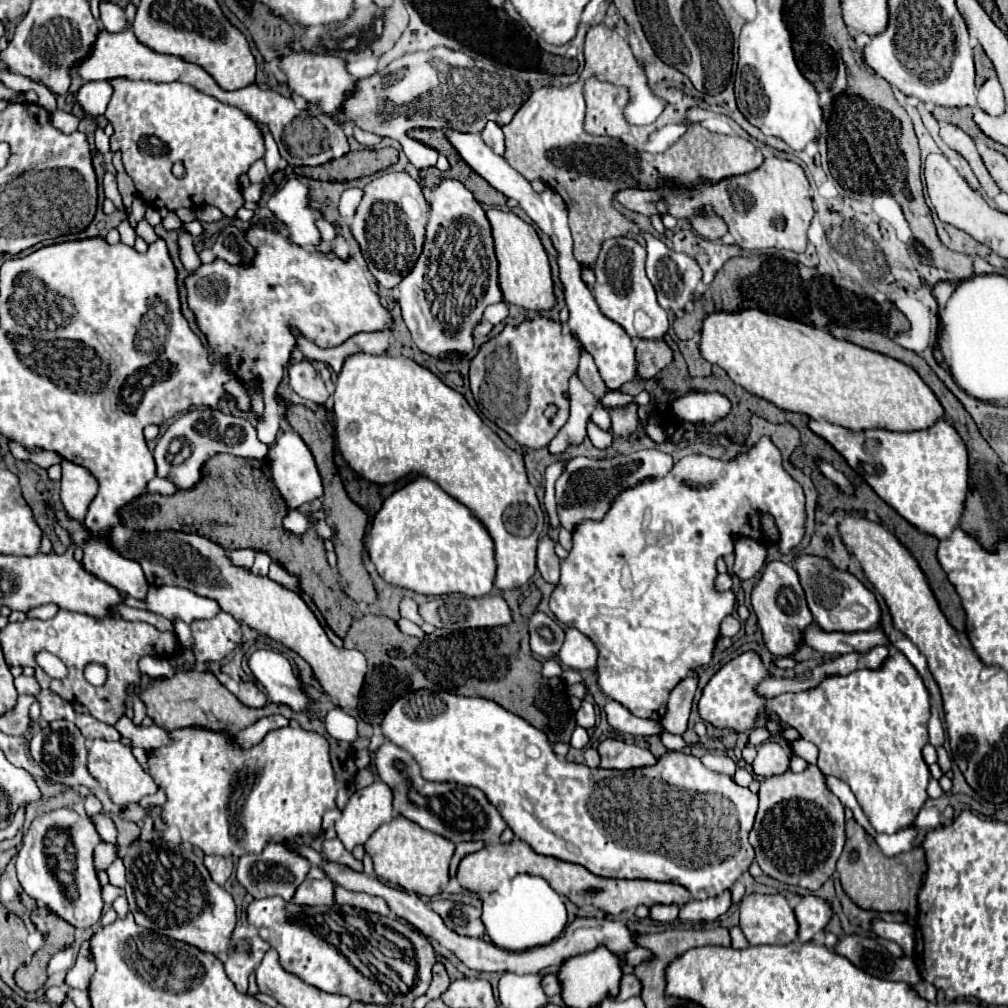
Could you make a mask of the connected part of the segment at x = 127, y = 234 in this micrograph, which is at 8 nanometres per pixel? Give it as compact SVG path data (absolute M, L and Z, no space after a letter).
M123 221L123 223L117 227L117 230L120 234L120 241L122 243L129 245L129 247L135 243L135 233L133 233L133 229L131 229L131 225L129 225L127 221Z

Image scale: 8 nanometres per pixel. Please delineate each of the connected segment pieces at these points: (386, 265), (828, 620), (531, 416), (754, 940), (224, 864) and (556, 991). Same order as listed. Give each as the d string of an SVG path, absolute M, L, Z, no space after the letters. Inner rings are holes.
M385 173L365 185L363 193L365 195L351 223L351 233L377 283L385 289L393 289L413 269L423 251L429 203L423 195L421 183L407 173Z
M813 555L797 557L795 569L801 577L801 585L803 585L809 609L815 617L815 623L823 631L857 633L857 631L879 629L879 625L881 625L881 607L879 607L875 595L855 575L833 569L825 559L813 557Z
M539 317L539 319L533 319L533 321L523 321L519 327L505 325L501 335L493 337L491 341L487 341L479 349L475 359L471 361L469 379L471 379L473 397L479 403L481 411L485 413L485 417L491 419L503 431L507 431L519 445L531 447L531 449L541 449L567 423L569 401L567 401L565 393L567 393L569 377L573 373L577 373L579 355L581 355L581 349L577 345L577 341L571 337L571 333L563 335L561 333L561 325L553 323L547 317ZM547 405L555 405L557 407L557 413L551 419L545 417L545 413L543 413Z
M751 893L741 901L741 931L749 945L787 945L797 939L797 919L783 895Z
M205 855L205 867L209 869L213 881L217 885L225 885L229 875L233 873L233 861L229 857L217 857L217 855Z
M545 971L543 989L545 989L545 995L547 995L547 997L557 997L557 995L561 995L561 981L557 979L557 973L555 973L555 971Z

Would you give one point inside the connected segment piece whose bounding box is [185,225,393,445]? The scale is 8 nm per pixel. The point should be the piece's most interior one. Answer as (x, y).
(245, 312)

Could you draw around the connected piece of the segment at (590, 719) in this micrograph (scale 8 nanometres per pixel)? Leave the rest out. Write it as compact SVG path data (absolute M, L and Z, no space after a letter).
M583 701L581 707L579 707L577 713L575 713L575 719L577 719L577 725L579 725L579 727L591 729L591 727L595 725L595 709L593 709L593 703Z

